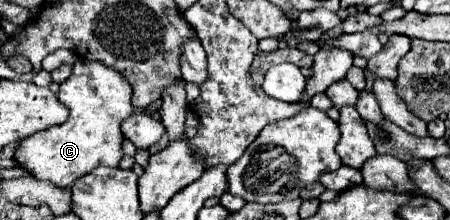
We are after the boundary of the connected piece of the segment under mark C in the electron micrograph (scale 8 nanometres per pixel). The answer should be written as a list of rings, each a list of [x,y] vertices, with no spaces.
[[[76,60],[70,78],[60,84],[58,100],[70,108],[70,118],[60,126],[52,126],[44,132],[36,132],[36,134],[28,136],[16,150],[18,164],[22,168],[30,170],[34,178],[48,180],[60,188],[70,188],[74,184],[74,180],[92,172],[98,166],[116,168],[124,156],[124,152],[122,152],[124,136],[122,136],[120,124],[124,118],[128,118],[134,112],[132,88],[124,80],[124,76],[120,76],[120,72],[116,72],[114,68],[108,68],[106,64],[100,64],[96,60]]]

